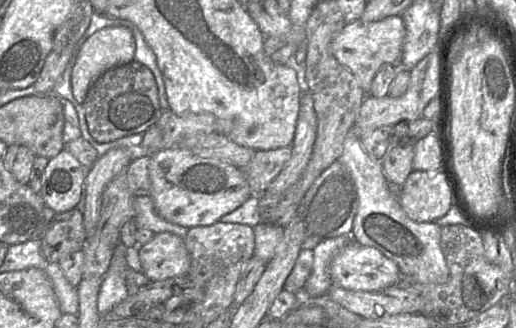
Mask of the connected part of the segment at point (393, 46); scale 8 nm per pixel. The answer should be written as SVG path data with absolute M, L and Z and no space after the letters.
M390 16L380 21L368 23L357 20L346 23L334 37L331 51L338 62L355 76L367 96L372 80L381 66L392 64L399 68L405 33L401 16Z

